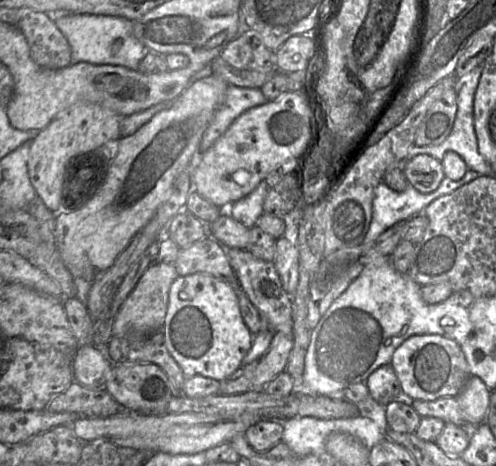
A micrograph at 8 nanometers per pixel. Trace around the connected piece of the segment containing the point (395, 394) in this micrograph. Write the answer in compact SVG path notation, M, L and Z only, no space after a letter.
M390 363L377 368L366 380L366 386L369 396L383 407L403 397L399 380Z

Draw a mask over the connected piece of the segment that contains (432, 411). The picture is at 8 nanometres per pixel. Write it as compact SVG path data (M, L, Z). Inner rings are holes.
M454 396L441 397L435 400L413 400L412 407L421 417L436 417L445 423L453 423L468 429L469 440L477 425L466 422L459 410L457 398Z

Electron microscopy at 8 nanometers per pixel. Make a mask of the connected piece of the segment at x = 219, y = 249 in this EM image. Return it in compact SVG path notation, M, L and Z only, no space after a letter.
M209 235L187 248L180 248L174 265L179 276L206 273L230 285L237 295L243 292L226 248Z

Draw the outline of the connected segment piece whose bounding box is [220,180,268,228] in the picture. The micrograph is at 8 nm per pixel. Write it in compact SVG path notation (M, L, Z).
M261 181L248 195L233 204L227 204L221 209L221 215L229 214L232 218L251 228L256 225L259 217L264 213L263 203L268 192L266 181Z

